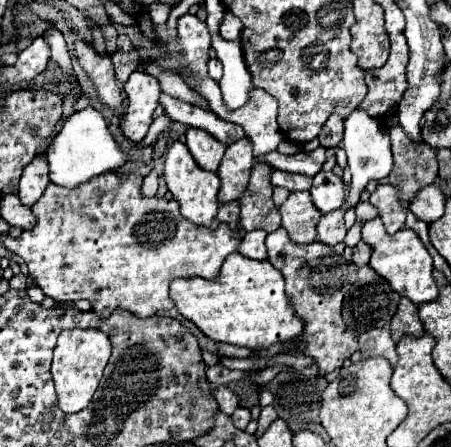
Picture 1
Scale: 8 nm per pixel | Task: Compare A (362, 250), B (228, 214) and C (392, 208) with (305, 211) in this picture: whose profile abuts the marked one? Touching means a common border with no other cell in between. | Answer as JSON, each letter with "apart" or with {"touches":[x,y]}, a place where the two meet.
{"A":"apart","B":"apart","C":"apart"}

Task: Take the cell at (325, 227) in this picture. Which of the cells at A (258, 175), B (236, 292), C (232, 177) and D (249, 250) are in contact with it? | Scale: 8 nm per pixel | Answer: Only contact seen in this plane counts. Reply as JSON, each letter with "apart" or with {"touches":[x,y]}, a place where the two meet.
{"A":"apart","B":"apart","C":"apart","D":"apart"}

